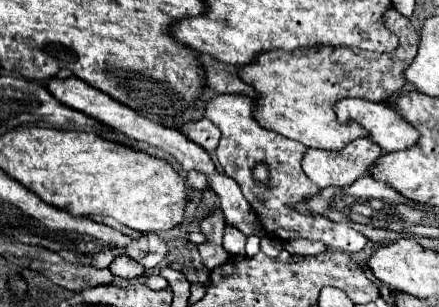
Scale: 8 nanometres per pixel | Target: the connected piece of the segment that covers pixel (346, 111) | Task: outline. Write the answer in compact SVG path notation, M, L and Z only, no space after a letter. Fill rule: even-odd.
M341 99L335 105L341 123L355 121L383 151L401 151L417 143L419 133L393 109L365 99Z

